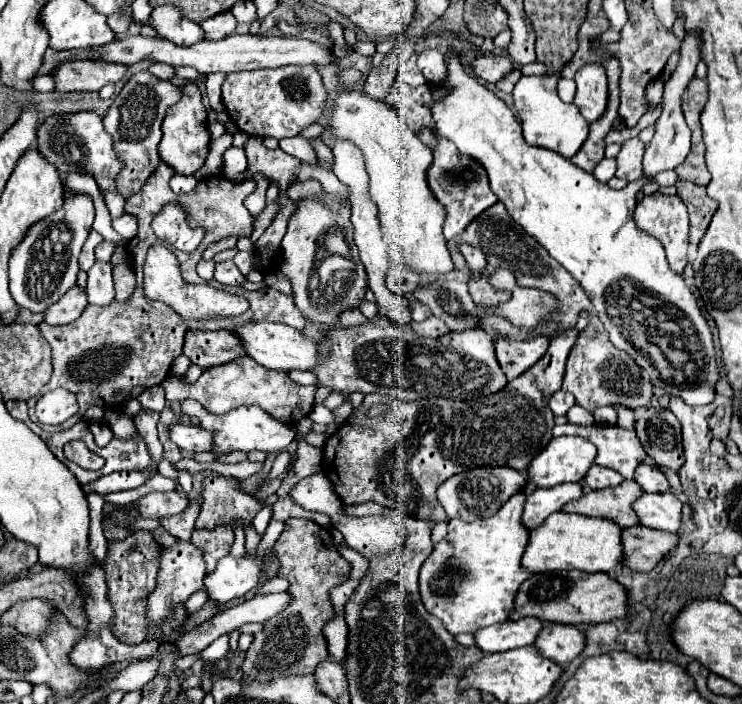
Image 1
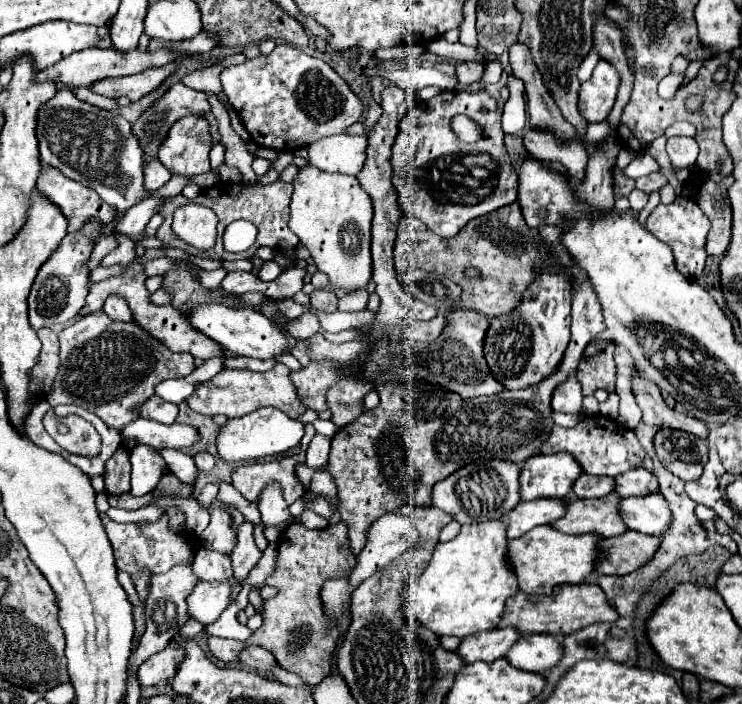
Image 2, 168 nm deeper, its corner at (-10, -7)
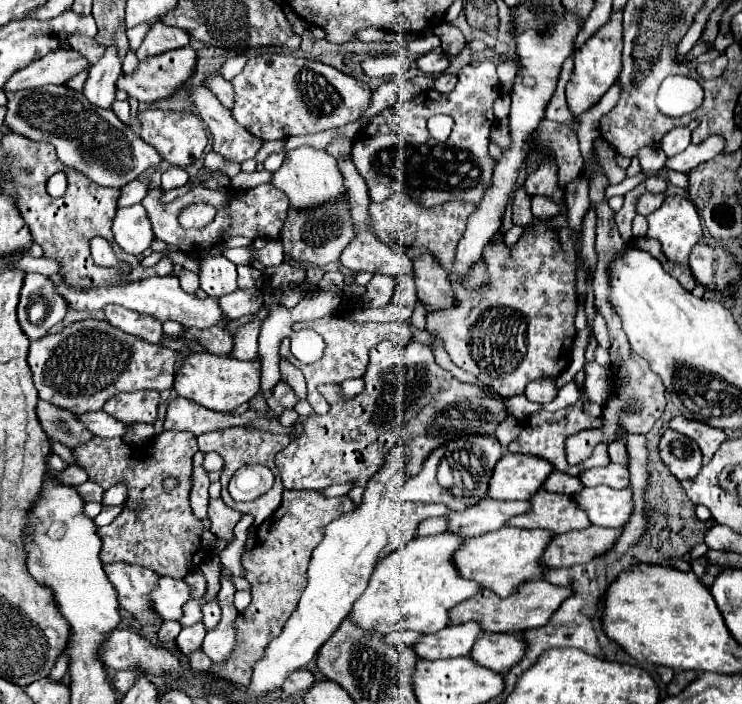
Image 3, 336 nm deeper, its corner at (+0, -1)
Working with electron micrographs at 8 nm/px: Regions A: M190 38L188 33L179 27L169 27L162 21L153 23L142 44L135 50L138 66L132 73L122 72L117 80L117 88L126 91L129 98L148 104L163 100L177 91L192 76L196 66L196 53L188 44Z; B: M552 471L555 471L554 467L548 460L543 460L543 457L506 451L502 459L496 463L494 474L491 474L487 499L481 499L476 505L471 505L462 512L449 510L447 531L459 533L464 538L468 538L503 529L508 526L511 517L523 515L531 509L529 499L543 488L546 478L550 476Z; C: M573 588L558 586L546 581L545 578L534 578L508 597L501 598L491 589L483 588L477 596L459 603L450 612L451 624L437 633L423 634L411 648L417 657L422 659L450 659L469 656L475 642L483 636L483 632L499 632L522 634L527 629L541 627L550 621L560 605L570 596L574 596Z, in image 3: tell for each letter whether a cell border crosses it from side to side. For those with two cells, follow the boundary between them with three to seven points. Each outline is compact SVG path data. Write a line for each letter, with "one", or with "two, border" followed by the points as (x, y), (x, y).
A: two, border (189, 44), (164, 52), (139, 60)
B: two, border (487, 498), (508, 500), (528, 500)
C: two, border (451, 624), (475, 620), (483, 631)

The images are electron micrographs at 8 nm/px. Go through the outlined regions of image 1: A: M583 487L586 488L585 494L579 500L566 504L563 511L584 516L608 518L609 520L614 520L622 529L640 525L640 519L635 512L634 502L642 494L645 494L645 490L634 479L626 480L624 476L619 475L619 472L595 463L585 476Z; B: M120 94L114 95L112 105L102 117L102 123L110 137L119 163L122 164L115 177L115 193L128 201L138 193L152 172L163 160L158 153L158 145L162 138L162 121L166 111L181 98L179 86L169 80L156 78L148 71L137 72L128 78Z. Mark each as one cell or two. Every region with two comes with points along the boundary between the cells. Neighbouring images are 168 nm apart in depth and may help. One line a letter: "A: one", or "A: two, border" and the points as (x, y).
A: two, border (624, 478), (617, 485), (602, 489), (586, 490)
B: one

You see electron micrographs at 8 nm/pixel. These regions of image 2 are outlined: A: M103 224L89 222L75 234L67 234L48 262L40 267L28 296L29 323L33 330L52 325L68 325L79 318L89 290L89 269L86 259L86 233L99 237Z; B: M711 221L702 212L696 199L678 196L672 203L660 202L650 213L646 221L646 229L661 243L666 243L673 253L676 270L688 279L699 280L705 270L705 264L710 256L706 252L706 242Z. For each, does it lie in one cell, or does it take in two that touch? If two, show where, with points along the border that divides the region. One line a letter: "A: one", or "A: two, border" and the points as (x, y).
A: one
B: one

